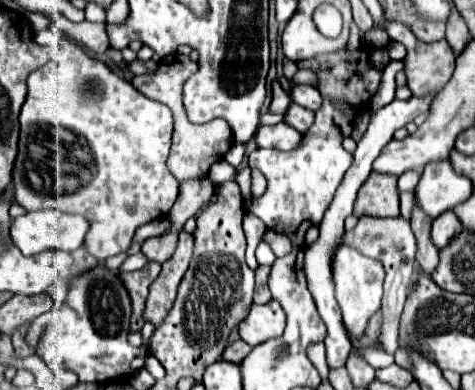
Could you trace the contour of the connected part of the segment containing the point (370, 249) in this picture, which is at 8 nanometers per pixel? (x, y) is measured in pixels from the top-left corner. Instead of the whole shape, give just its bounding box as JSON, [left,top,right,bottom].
[344,217,416,353]

